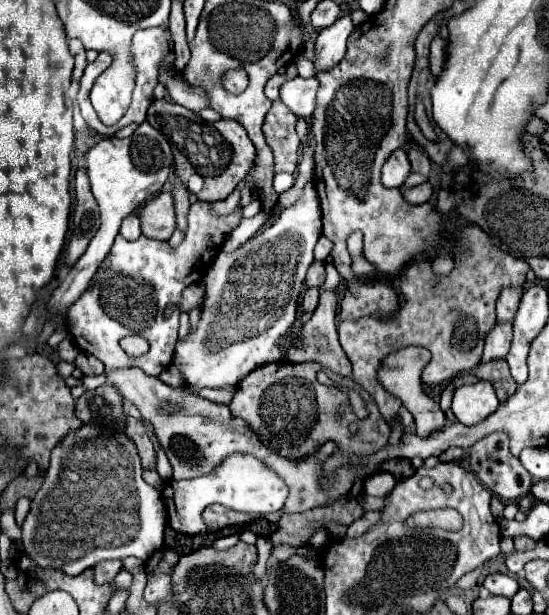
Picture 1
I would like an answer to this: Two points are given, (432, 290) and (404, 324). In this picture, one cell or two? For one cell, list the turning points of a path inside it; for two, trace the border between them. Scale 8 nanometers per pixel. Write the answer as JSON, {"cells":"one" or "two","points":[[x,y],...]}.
{"cells":"one","points":[[411,304]]}

